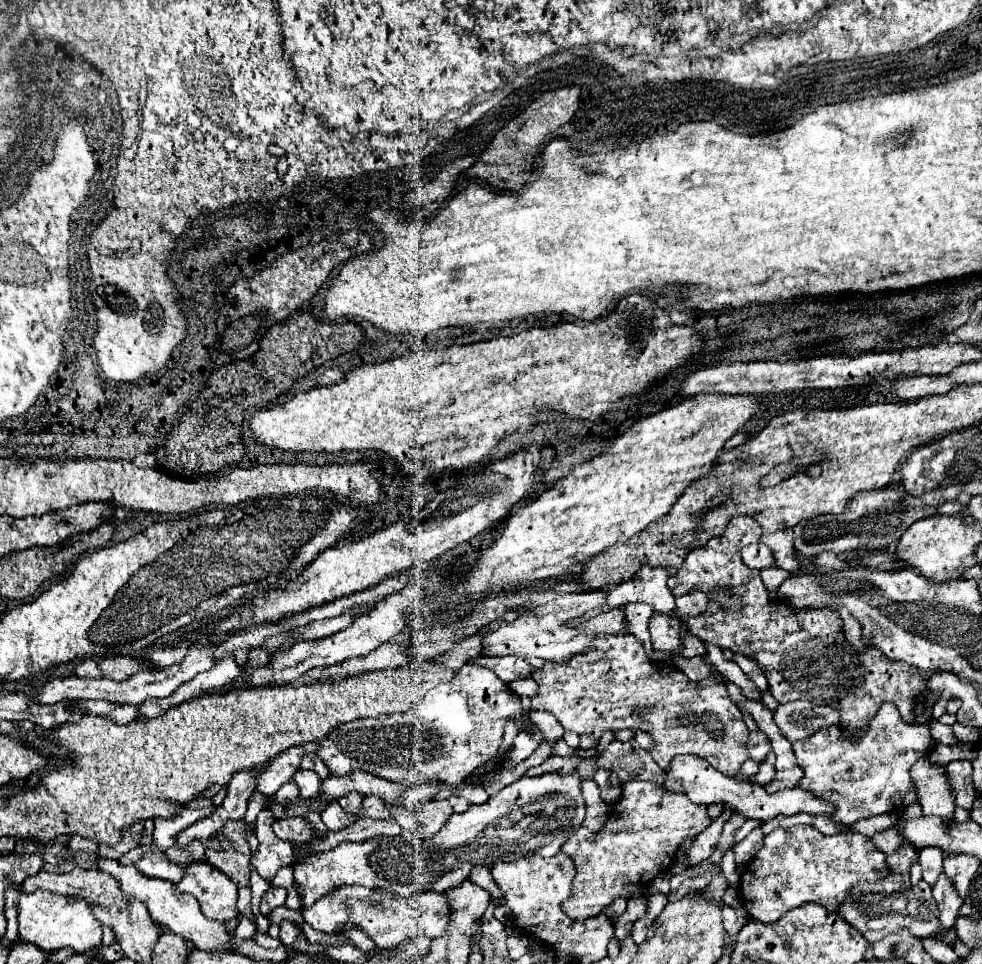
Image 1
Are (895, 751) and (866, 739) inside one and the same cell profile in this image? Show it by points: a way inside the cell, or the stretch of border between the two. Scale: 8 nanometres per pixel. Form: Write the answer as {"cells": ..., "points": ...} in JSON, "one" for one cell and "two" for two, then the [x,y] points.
{"cells":"one","points":[[880,756]]}

